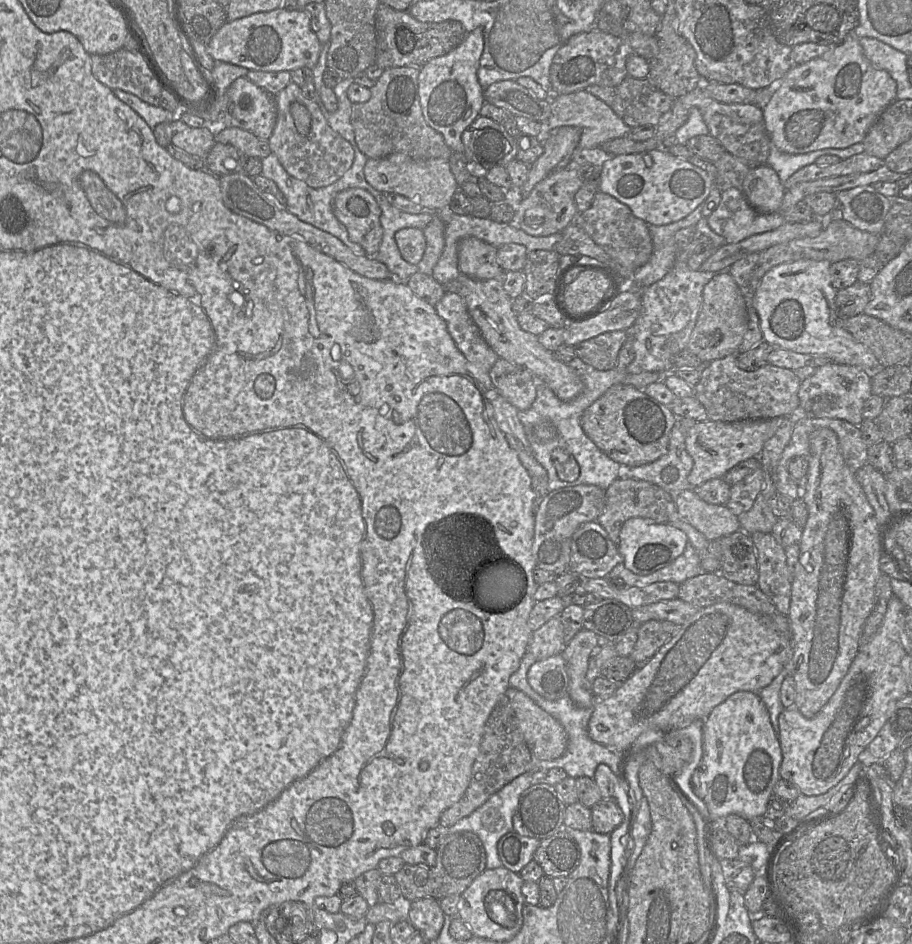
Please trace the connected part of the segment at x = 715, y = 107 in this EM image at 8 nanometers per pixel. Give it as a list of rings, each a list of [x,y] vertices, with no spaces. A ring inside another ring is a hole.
[[[700,86],[681,96],[678,100],[688,109],[698,108],[709,129],[725,151],[750,167],[767,164],[770,152],[770,137],[765,127],[763,111],[756,104],[724,104],[709,97]]]

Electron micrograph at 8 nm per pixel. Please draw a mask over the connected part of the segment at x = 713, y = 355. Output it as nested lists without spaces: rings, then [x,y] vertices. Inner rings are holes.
[[[722,272],[704,286],[702,295],[702,307],[686,348],[702,362],[736,355],[748,326],[746,305],[738,285],[729,272]]]

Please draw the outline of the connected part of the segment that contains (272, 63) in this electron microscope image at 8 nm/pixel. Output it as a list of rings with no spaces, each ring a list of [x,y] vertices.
[[[278,8],[259,12],[233,21],[227,21],[213,36],[206,50],[215,61],[222,61],[244,67],[247,70],[263,72],[291,72],[299,68],[313,69],[318,62],[321,44],[310,27],[310,17],[303,9],[288,11]]]

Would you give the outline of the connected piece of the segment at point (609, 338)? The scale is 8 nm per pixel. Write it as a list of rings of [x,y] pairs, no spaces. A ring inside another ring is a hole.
[[[611,331],[580,342],[573,348],[585,364],[606,371],[616,368],[619,351],[628,337],[628,331]]]

